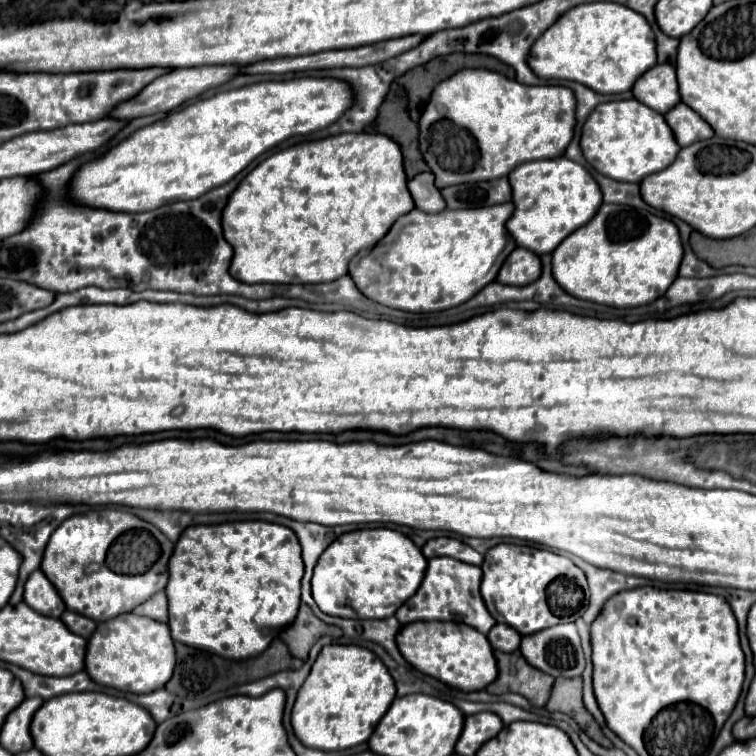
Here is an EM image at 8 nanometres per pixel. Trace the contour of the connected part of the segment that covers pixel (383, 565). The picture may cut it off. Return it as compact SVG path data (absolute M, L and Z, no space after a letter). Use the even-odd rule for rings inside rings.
M361 529L335 539L327 553L319 557L311 585L317 607L335 617L385 619L419 589L427 569L421 549L393 529Z

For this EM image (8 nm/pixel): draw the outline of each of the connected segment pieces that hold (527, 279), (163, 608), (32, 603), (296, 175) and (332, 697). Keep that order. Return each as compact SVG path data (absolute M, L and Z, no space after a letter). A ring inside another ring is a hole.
M517 247L501 265L497 281L503 281L503 285L529 285L531 281L539 279L539 269L539 257L529 249Z
M159 591L151 599L147 599L145 603L137 605L133 611L135 611L135 615L145 615L149 619L165 623L169 619L167 609L169 609L169 603L167 603L167 597L165 597L165 591Z
M37 569L31 573L31 577L25 583L25 595L23 601L37 613L47 617L61 617L65 611L65 603L59 597L57 589L51 585L51 581Z
M339 133L333 137L325 137L325 139L317 139L317 141L303 141L297 145L291 145L287 149L281 149L273 155L269 155L265 161L261 161L239 185L237 189L229 195L227 205L223 209L221 215L221 227L223 227L223 235L225 241L233 247L233 261L231 261L231 275L237 277L237 281L243 283L329 283L335 281L339 277L343 277L349 269L349 261L361 251L361 249L371 249L373 245L377 245L385 233L391 229L393 221L401 215L405 215L407 211L411 211L413 199L409 195L407 189L407 177L403 171L403 155L399 145L381 133Z
M325 645L309 677L305 679L305 685L299 689L297 701L291 711L291 727L295 737L299 737L299 741L303 741L311 749L343 751L359 743L365 743L371 737L379 719L387 713L393 699L395 699L395 681L375 653L359 645Z

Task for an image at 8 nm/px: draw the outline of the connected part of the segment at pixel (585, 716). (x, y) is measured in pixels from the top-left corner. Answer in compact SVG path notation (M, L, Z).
M557 677L549 703L547 703L547 711L561 711L569 717L573 717L577 721L577 725L599 745L603 747L611 747L611 741L603 735L601 727L597 725L597 721L591 717L591 713L585 709L583 701L581 701L581 677L573 677L573 679L565 679L565 677Z

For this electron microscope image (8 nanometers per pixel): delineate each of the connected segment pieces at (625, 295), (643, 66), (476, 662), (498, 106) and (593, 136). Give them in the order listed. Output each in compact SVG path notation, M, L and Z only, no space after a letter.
M603 203L597 209L595 219L583 225L583 229L577 229L577 233L571 233L571 237L567 237L567 241L563 241L563 245L559 245L559 249L555 249L551 255L553 277L555 281L559 279L561 289L565 289L569 295L609 307L639 307L661 297L669 289L671 281L675 281L679 261L683 259L683 247L679 231L671 221L629 205Z
M611 1L577 5L559 17L527 57L533 73L541 79L567 79L587 85L597 93L623 93L657 63L655 35L643 15Z
M417 621L401 627L397 645L403 657L421 673L439 679L459 691L481 691L497 677L493 647L487 637L465 623L451 621Z
M461 69L435 85L419 119L419 151L435 175L439 189L459 183L491 181L509 175L517 165L535 159L555 159L573 139L575 95L561 85L523 85L489 69Z
M637 99L599 103L583 125L579 145L583 157L595 171L615 181L629 183L639 183L643 177L665 169L675 161L681 149L663 115L639 103Z

